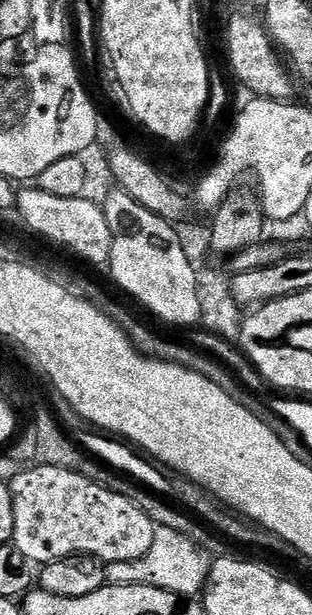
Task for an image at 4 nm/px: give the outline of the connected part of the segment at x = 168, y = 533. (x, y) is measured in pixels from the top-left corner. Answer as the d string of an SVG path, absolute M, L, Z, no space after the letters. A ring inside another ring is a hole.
M157 527L155 539L151 541L151 550L147 550L143 558L131 562L105 564L105 578L109 584L155 586L174 592L182 598L197 598L204 593L210 567L210 553L202 550L195 542L191 542L187 534L179 534L179 530Z

